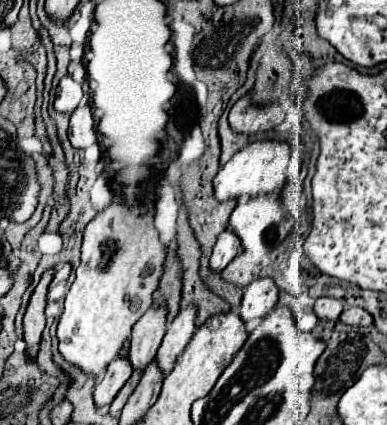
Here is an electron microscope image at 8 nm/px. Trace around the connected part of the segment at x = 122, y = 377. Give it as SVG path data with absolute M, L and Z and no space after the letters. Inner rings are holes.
M116 358L112 364L108 364L106 374L96 384L96 392L94 392L96 408L110 406L110 402L116 398L116 394L122 390L122 386L128 382L130 376L132 376L132 366L128 360Z

